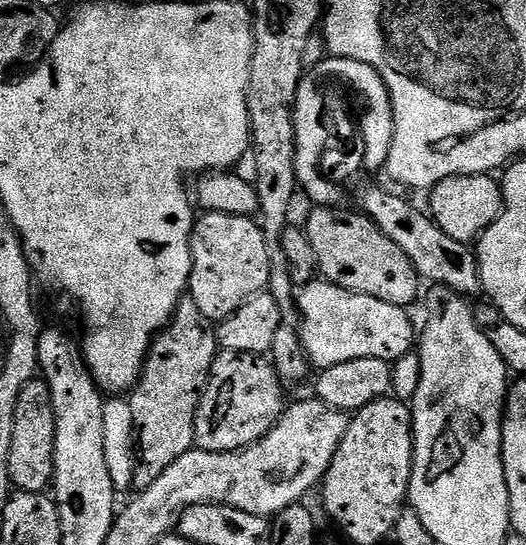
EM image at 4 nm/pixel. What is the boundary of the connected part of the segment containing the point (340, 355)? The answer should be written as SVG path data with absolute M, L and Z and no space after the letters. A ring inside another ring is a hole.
M315 279L301 286L296 297L296 312L300 318L302 346L311 366L321 371L336 367L336 363L348 363L352 359L384 359L388 362L399 361L412 352L416 345L416 325L407 310L400 305L384 303L384 299L372 299L372 295L360 295L344 287L336 287L331 281Z

